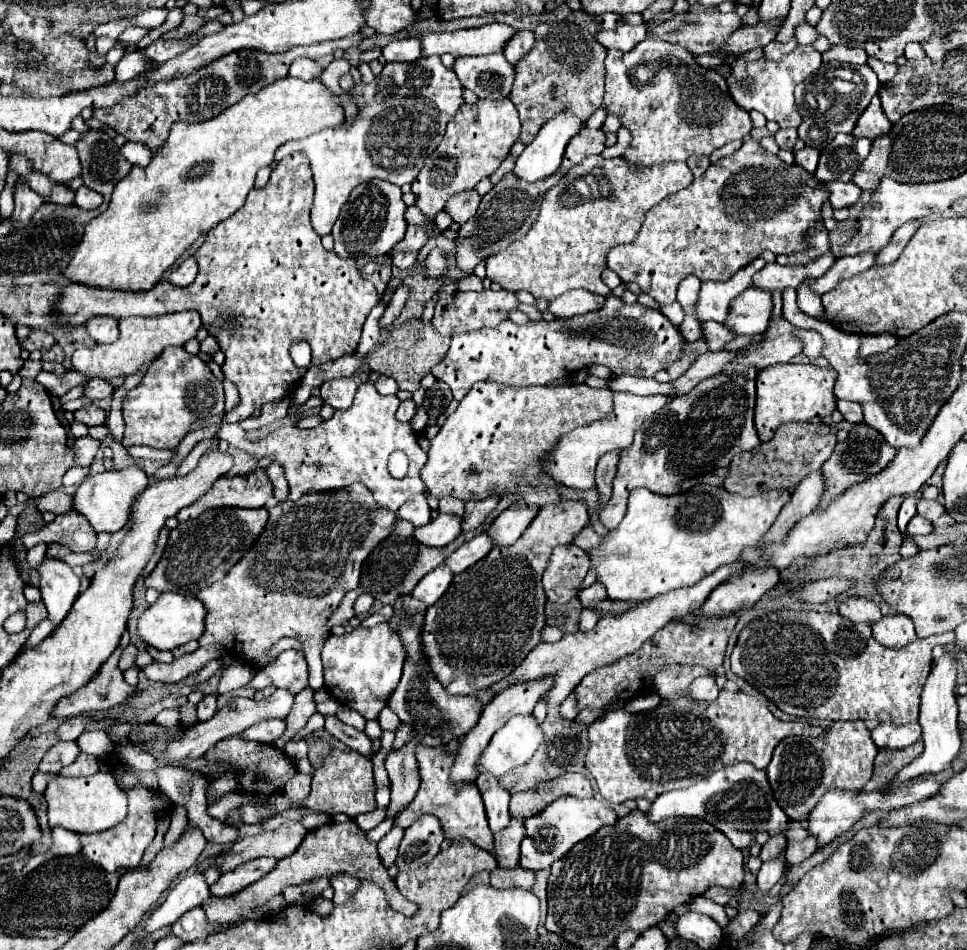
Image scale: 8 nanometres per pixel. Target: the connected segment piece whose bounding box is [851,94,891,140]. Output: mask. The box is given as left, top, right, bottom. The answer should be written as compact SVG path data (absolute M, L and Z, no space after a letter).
M875 94L871 104L865 108L865 114L861 114L861 118L857 120L855 130L851 132L855 138L869 138L875 140L881 134L887 134L891 130L891 122L885 118L879 96Z

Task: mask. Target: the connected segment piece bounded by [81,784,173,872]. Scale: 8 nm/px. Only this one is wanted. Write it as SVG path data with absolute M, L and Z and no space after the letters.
M139 784L139 786L129 788L125 794L129 798L129 812L123 822L119 822L117 826L113 826L109 830L99 832L99 834L81 834L81 854L87 856L89 860L97 862L107 872L115 872L119 868L137 868L141 862L143 850L155 838L157 820L161 816L169 816L173 810L173 804L169 804L161 796L159 790L149 790Z

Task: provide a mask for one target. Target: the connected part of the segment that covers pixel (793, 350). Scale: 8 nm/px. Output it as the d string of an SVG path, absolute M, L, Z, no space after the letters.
M773 292L773 300L775 300L775 308L773 308L773 316L771 316L769 336L765 338L765 342L757 350L751 348L749 352L745 352L745 348L741 348L737 358L731 362L731 366L727 366L723 370L725 374L741 372L747 366L755 366L755 368L763 370L771 364L791 362L791 358L795 358L797 354L803 352L803 342L797 336L793 336L795 328L789 322L785 322L783 318L779 318L779 314L781 314L781 294Z

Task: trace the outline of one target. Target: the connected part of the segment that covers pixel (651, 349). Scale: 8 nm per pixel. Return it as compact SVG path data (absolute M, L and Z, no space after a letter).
M609 296L597 314L573 318L557 318L553 322L529 322L519 326L511 320L495 328L455 334L449 352L433 366L431 374L445 382L455 400L461 400L475 382L497 382L505 386L545 386L557 378L565 378L581 368L603 364L613 374L629 374L653 378L659 370L667 370L683 354L685 338L659 310L625 304L621 298Z

